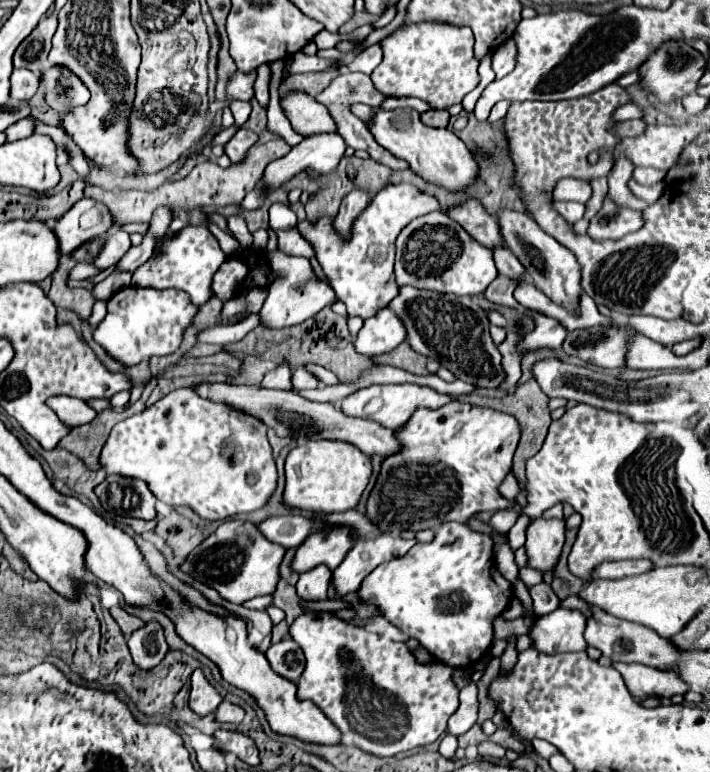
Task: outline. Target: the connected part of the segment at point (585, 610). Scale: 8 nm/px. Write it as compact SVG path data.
M577 595L569 596L566 599L561 600L560 606L571 609L578 609L586 617L590 617L590 608L588 607L588 604L584 602L581 598L579 598Z

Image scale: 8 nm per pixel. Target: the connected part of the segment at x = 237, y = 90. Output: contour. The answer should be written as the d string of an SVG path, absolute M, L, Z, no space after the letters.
M236 71L228 81L228 103L232 99L248 101L254 95L254 89L252 89L254 79L256 79L256 73L240 73L240 71Z

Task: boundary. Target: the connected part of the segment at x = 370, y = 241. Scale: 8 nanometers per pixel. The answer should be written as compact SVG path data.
M400 183L384 187L372 203L360 213L352 227L352 239L348 243L340 241L336 231L332 231L332 219L322 217L318 221L298 223L300 233L314 245L316 259L330 281L336 297L346 305L348 315L358 315L362 319L376 315L380 309L398 295L398 285L394 281L394 241L400 231L416 217L436 211L440 205L432 195L418 191L414 185Z

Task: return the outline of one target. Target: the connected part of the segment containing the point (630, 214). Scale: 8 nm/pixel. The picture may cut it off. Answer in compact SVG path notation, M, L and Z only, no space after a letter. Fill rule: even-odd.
M604 199L604 207L590 219L588 235L594 241L604 241L604 239L620 239L626 233L632 233L642 227L640 211L630 211L630 209L618 209L614 203Z

